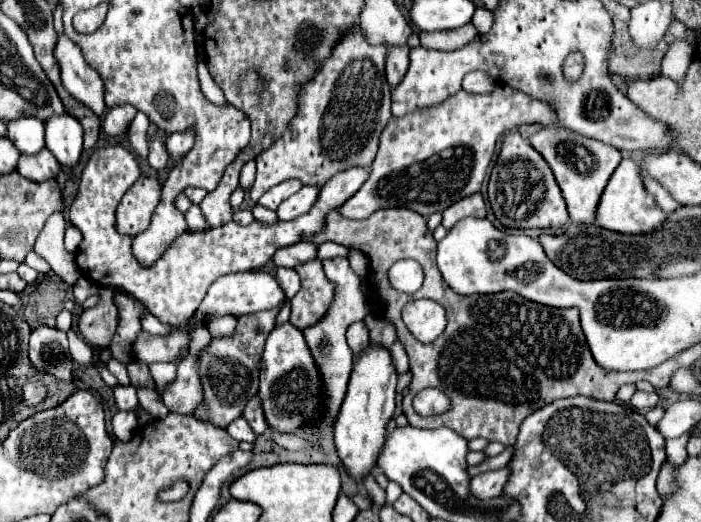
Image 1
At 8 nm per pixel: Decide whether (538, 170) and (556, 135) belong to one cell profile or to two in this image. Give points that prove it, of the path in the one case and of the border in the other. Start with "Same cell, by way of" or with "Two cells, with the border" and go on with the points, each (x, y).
Two cells, with the border (528, 138), (532, 147), (541, 153), (546, 163), (549, 163), (549, 166), (552, 168), (554, 179), (557, 181), (565, 200)

